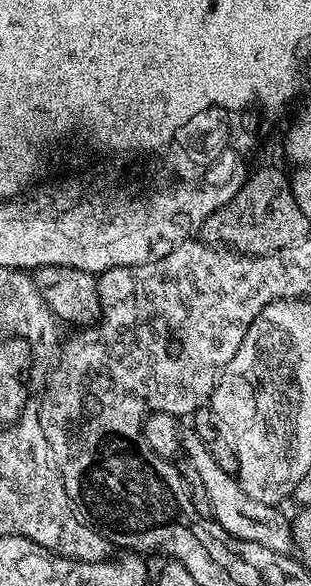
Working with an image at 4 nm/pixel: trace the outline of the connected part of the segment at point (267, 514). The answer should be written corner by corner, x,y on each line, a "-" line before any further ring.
187,431
183,435
181,449
184,456
186,452
199,482
202,483
202,492
210,503
209,515
222,529
241,540
260,542
260,546
268,546
268,550
273,552
289,553
295,547
291,517
285,516
281,507
250,500
248,494
244,494
244,490
238,485
237,479
231,473
220,470
216,458
208,454
204,442
200,442
194,431

